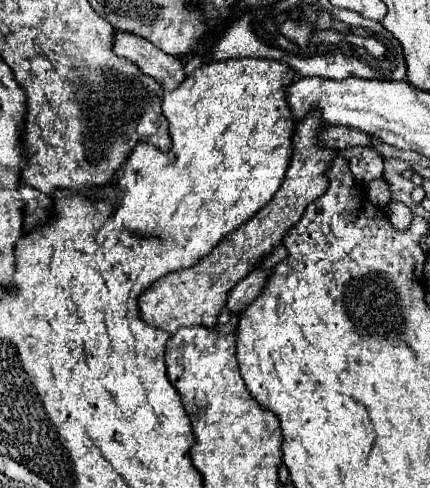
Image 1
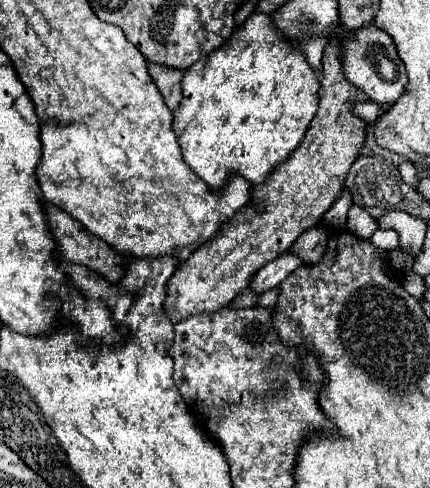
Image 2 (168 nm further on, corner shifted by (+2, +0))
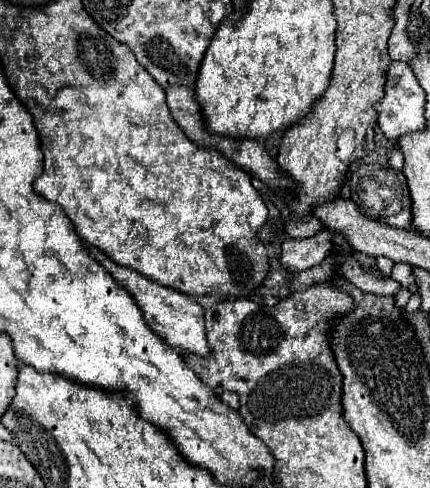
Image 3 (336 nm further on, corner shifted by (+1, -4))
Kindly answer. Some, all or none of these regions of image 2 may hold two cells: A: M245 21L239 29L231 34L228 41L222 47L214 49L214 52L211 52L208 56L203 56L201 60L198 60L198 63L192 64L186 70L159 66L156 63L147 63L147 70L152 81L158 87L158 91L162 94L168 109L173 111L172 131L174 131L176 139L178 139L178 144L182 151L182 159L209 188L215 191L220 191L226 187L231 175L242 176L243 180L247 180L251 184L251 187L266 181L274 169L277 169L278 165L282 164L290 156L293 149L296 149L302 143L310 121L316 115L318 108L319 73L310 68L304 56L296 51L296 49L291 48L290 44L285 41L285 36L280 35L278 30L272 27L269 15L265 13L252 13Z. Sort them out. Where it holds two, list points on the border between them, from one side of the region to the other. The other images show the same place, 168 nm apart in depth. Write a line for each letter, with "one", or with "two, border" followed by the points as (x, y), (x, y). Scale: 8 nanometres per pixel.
A: two, border (183, 70), (180, 83), (182, 97), (178, 105), (172, 110)

